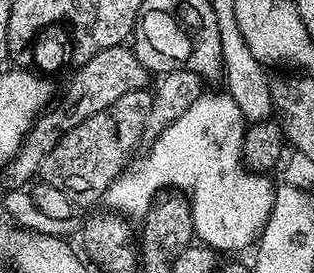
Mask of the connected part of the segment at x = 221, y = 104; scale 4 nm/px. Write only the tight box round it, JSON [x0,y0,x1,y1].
[104,92,276,253]

